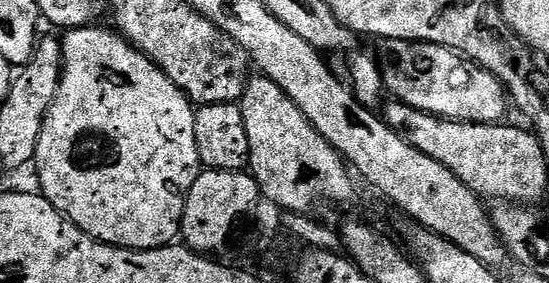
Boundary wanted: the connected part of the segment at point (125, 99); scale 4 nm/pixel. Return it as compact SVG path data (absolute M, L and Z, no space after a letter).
M74 26L69 29L70 32L67 36L61 37L62 42L62 81L58 83L58 89L56 90L56 98L52 102L52 106L48 110L48 114L44 118L42 123L42 129L40 130L40 138L36 142L36 154L32 161L32 168L38 171L38 184L41 195L45 196L48 202L52 202L52 206L56 206L56 210L60 210L65 214L71 222L76 226L80 226L80 230L84 230L92 238L96 238L100 242L105 244L114 244L118 248L163 248L166 244L175 243L179 239L182 230L182 215L184 214L184 206L186 205L186 195L192 190L192 182L196 182L198 173L202 168L202 159L200 154L196 150L196 126L194 125L194 114L196 111L195 105L185 96L179 88L177 88L172 82L172 78L168 78L168 74L164 74L164 70L160 70L160 66L156 66L150 61L143 52L136 47L135 44L131 44L121 32L115 30L113 27L107 26L107 28L96 28L97 26Z

